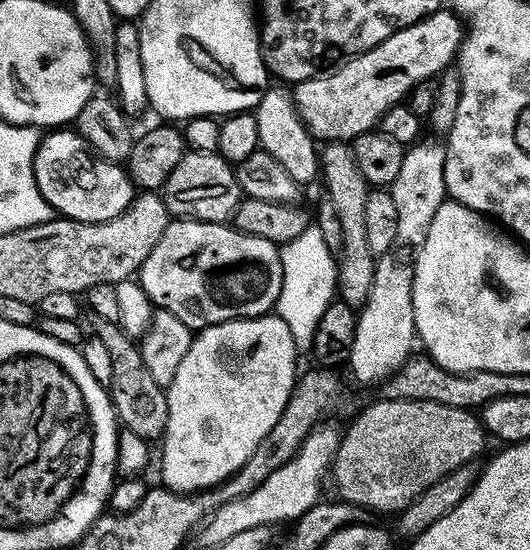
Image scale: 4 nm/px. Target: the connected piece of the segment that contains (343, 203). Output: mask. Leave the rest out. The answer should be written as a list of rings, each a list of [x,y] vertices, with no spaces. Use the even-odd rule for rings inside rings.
[[[334,141],[325,144],[319,150],[320,154],[320,172],[319,176],[324,177],[324,189],[326,199],[334,203],[334,215],[338,215],[338,223],[342,226],[342,251],[338,254],[338,297],[345,301],[347,305],[353,307],[362,307],[368,302],[370,287],[374,283],[374,271],[376,270],[377,254],[370,251],[370,243],[366,243],[366,199],[370,192],[368,181],[358,171],[358,163],[352,154],[351,144]]]

